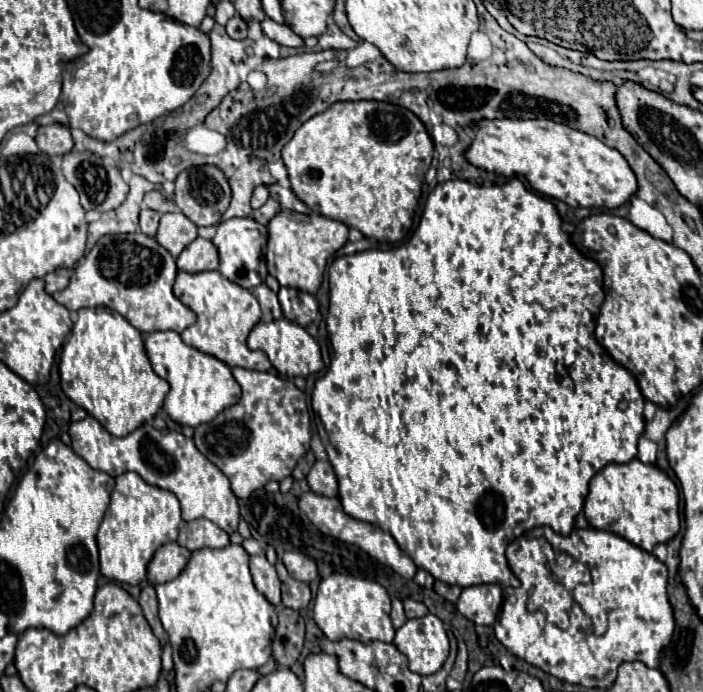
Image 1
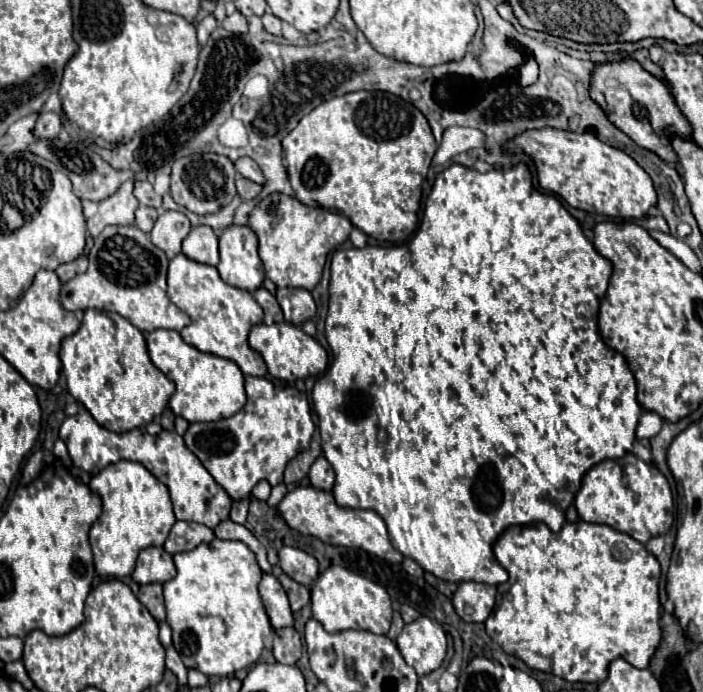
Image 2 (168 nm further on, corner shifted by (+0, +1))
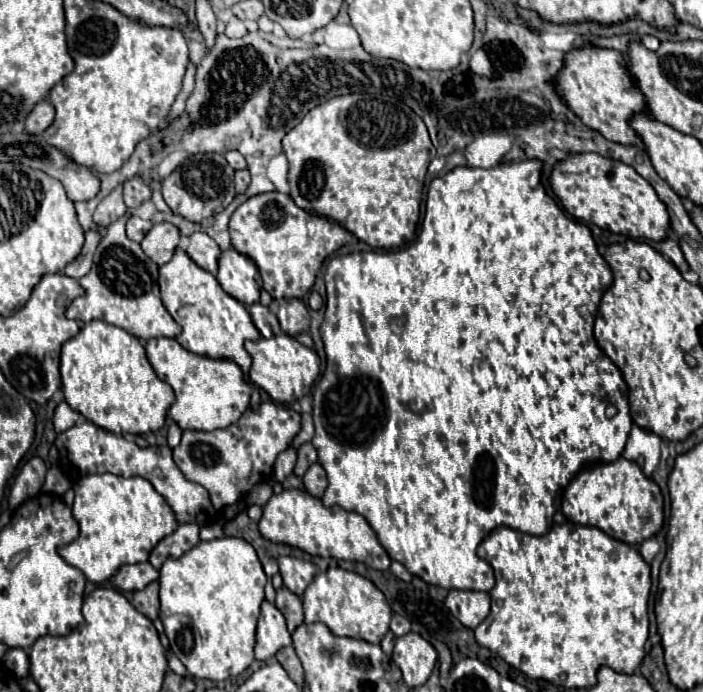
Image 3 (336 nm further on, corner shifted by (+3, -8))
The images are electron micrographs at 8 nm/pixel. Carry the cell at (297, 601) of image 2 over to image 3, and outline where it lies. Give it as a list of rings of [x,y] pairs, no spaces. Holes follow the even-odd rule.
[[[279,588],[277,590],[275,606],[283,612],[289,632],[293,632],[299,624],[303,624],[303,602],[301,602],[301,598],[297,598],[287,588]]]

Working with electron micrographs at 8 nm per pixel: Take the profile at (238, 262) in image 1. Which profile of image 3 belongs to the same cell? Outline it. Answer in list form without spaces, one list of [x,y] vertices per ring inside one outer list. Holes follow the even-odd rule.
[[[233,248],[221,252],[217,280],[229,296],[233,296],[235,300],[239,300],[245,306],[259,300],[259,292],[261,292],[259,270],[251,262],[249,256],[241,254]]]

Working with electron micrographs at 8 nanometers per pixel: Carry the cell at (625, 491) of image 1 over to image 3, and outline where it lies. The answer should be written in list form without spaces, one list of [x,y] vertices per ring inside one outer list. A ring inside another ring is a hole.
[[[625,458],[583,470],[569,484],[563,502],[563,514],[583,526],[595,526],[607,536],[639,548],[663,526],[663,494],[643,470]]]

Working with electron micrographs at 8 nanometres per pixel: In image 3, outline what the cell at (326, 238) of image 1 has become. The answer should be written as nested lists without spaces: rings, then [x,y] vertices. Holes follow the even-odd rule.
[[[265,192],[243,202],[231,216],[229,234],[231,246],[257,264],[271,298],[303,298],[315,284],[323,260],[353,238],[341,224],[301,210],[291,196],[279,192]]]

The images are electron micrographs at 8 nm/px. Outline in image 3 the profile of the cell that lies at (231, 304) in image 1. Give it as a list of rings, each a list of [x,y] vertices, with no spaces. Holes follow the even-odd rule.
[[[181,248],[167,264],[159,268],[159,288],[163,306],[169,310],[173,320],[183,328],[183,332],[177,336],[177,342],[193,354],[215,360],[233,360],[235,364],[239,364],[239,368],[245,374],[245,382],[253,388],[251,406],[255,408],[259,404],[259,388],[249,380],[251,356],[247,354],[243,344],[245,340],[257,340],[261,334],[259,330],[255,330],[255,324],[251,322],[247,308],[239,300],[225,294],[215,276],[199,268]]]

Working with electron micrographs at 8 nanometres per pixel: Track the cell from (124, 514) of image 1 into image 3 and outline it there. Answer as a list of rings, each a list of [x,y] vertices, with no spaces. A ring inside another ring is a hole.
[[[93,474],[85,476],[75,486],[73,516],[79,522],[81,534],[69,546],[59,548],[59,554],[75,568],[79,568],[89,582],[101,584],[127,564],[131,552],[131,564],[145,562],[159,540],[169,536],[179,524],[169,504],[155,492],[151,482],[141,476],[115,476]]]

